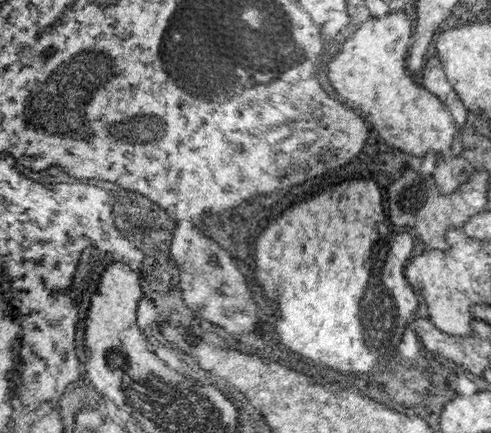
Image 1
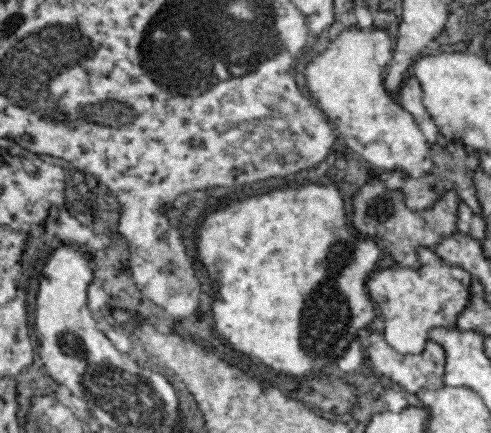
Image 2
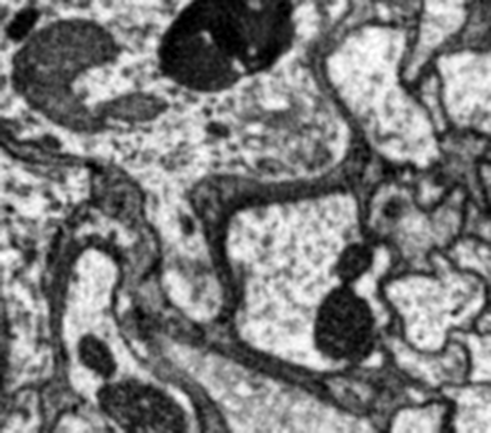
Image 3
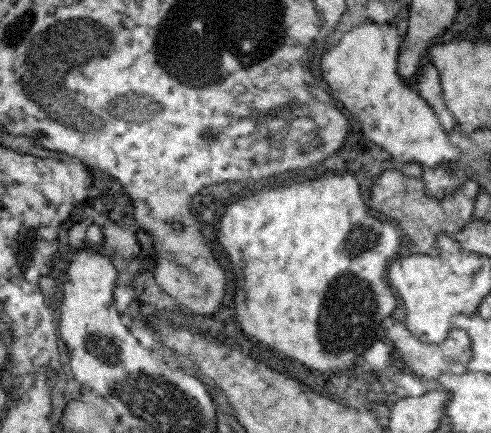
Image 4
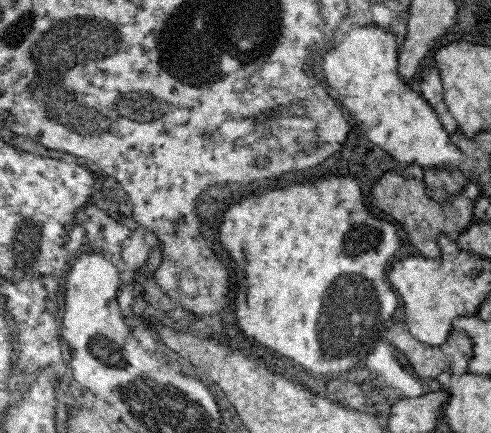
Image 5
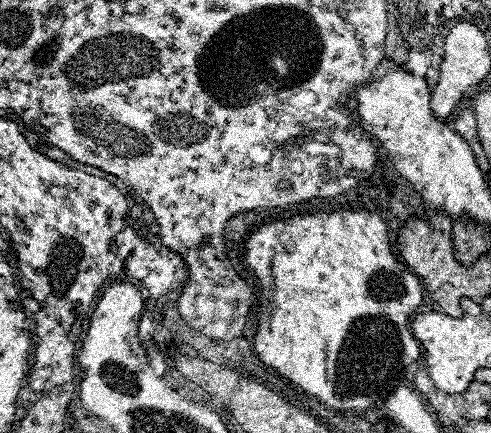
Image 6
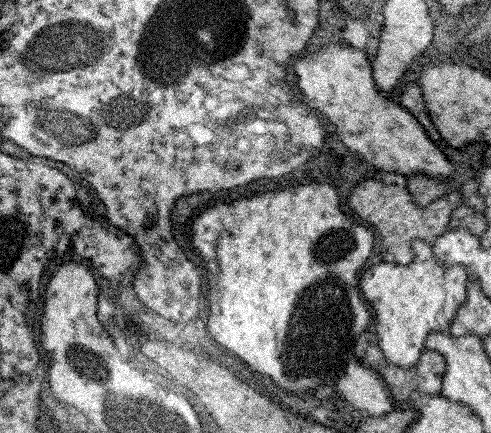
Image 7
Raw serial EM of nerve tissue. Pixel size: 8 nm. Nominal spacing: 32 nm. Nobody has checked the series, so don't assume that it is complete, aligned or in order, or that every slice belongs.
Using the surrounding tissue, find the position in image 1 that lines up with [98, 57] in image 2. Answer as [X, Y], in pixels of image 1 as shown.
[127, 72]

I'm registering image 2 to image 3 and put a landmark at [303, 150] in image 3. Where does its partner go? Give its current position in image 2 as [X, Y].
[278, 151]

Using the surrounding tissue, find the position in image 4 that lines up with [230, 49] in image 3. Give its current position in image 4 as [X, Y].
[222, 43]

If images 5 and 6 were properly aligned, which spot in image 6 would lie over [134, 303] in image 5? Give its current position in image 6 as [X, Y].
[150, 327]

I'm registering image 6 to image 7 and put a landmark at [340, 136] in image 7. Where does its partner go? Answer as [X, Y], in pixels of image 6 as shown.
[393, 161]

